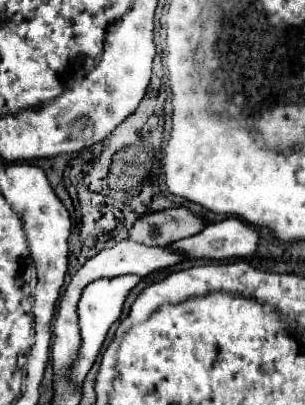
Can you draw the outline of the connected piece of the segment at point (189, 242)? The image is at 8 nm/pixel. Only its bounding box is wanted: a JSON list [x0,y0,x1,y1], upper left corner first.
[171,218,259,260]

